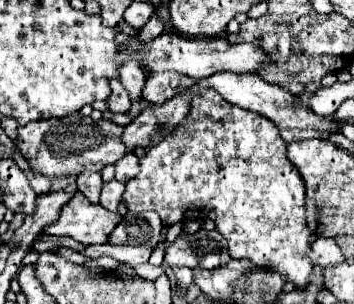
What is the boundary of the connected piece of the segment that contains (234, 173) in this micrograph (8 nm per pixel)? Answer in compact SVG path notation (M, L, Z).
M203 89L203 93L197 93L191 99L189 115L159 143L145 147L141 173L125 183L123 201L131 213L159 213L165 227L187 219L213 219L217 231L225 235L233 259L249 259L257 267L271 267L273 271L287 275L297 287L305 287L313 269L313 263L307 257L311 231L305 221L305 183L295 165L287 161L285 151L287 143L279 137L279 129L275 129L273 121L227 103L215 89Z

